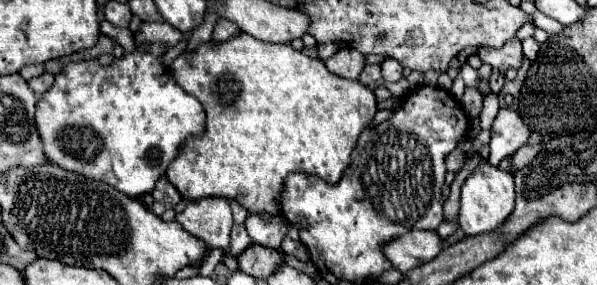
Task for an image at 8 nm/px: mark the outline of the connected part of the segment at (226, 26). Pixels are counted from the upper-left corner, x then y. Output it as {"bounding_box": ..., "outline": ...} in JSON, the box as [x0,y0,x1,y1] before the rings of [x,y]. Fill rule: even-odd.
{"bounding_box":[212,20,238,40],"outline":[[[218,20],[216,26],[214,26],[212,40],[214,40],[214,38],[216,38],[216,40],[226,40],[226,38],[230,38],[230,36],[234,36],[234,34],[238,34],[236,24],[232,24],[230,20]]]}

